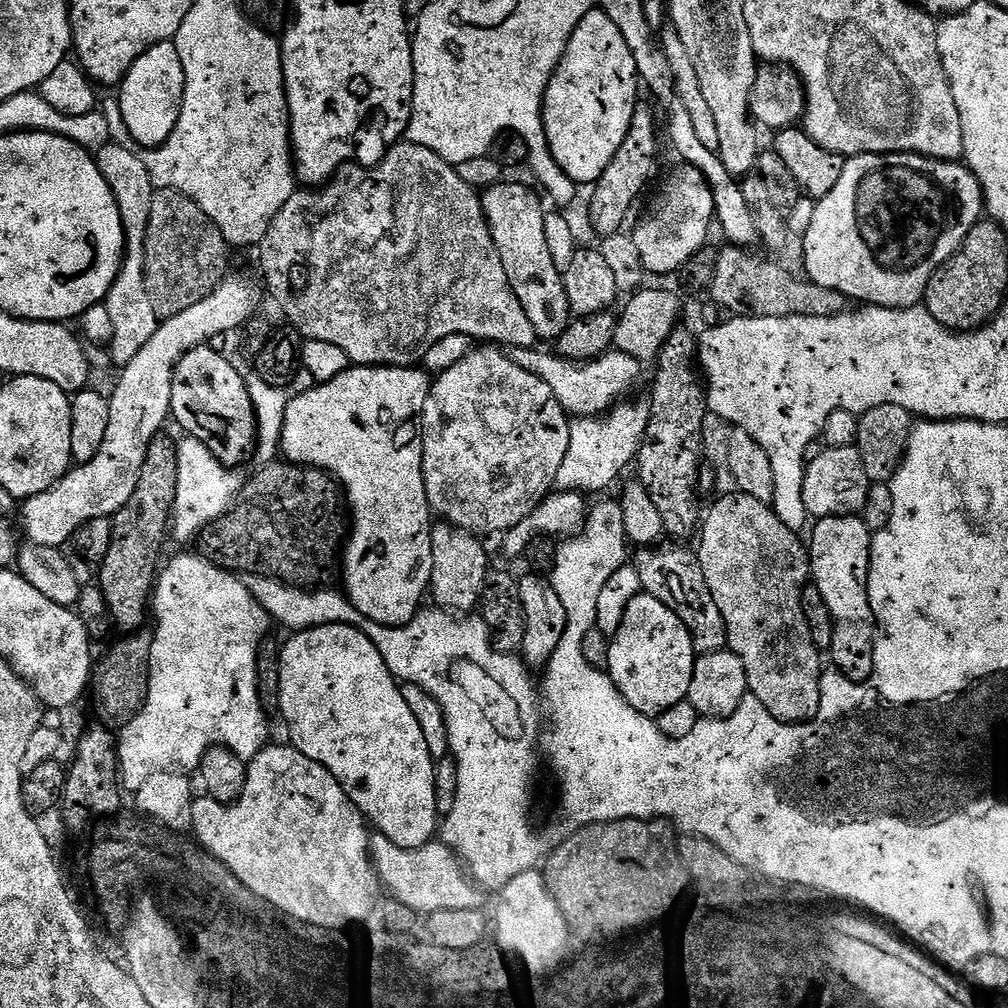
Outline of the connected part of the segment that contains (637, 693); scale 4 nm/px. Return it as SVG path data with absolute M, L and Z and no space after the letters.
M641 594L626 606L626 614L622 618L622 626L618 626L615 636L611 637L609 646L609 668L607 673L611 676L614 686L643 716L659 717L660 713L670 710L678 702L682 702L690 690L690 678L694 674L696 647L692 645L692 634L688 627L658 598Z

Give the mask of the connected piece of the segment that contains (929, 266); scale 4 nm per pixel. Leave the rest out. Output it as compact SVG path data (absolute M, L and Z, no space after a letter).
M914 152L862 154L845 159L838 186L816 201L814 222L802 238L807 279L838 290L849 301L878 308L915 308L924 299L930 278L960 249L960 243L982 219L984 191L963 163L932 160Z

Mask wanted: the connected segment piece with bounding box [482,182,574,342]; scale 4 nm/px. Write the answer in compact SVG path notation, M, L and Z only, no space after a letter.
M499 182L483 189L482 203L494 246L498 246L498 258L502 258L506 278L510 278L514 294L518 294L518 302L522 302L522 310L526 310L530 326L534 326L541 341L559 341L574 317L566 298L564 273L554 266L550 246L546 246L546 212L540 209L539 198L524 184Z

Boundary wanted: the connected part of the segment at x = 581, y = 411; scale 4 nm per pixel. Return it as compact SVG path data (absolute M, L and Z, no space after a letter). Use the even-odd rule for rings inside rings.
M543 347L514 348L510 355L512 361L522 370L542 378L550 390L554 390L554 398L564 407L564 411L572 418L600 418L612 411L624 396L640 380L641 361L635 360L630 354L622 354L609 350L596 360L577 362L565 360L555 351L543 352Z

